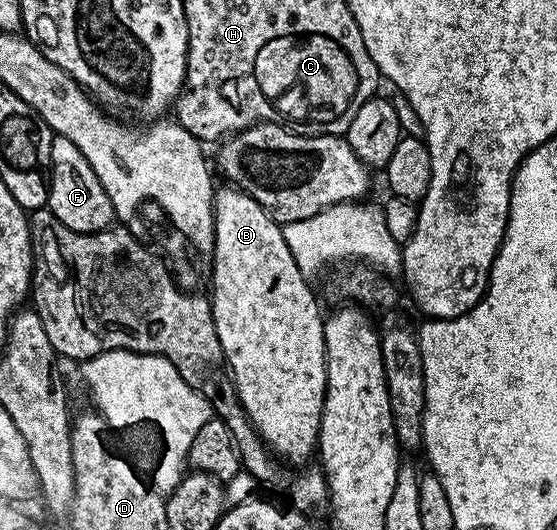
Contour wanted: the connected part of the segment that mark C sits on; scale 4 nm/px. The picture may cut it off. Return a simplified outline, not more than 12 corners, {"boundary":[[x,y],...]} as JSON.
{"boundary":[[344,39],[266,41],[256,81],[308,95],[306,133],[348,115],[364,75]]}

